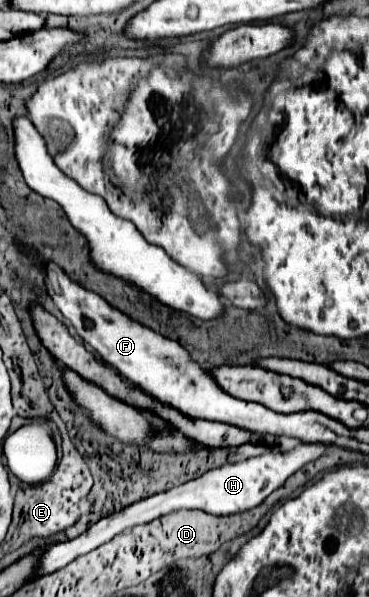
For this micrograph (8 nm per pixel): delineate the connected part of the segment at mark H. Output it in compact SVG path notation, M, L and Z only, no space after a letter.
M299 443L289 451L273 451L273 453L265 453L261 457L253 457L241 463L225 463L217 469L207 471L205 475L187 481L179 487L173 487L165 493L157 493L151 495L149 499L141 499L109 517L103 517L101 521L97 521L95 525L91 525L85 533L77 535L71 541L65 543L53 543L51 547L47 547L41 557L39 557L39 565L35 569L35 575L31 581L37 581L43 575L49 575L57 569L63 569L65 565L69 565L75 557L81 557L89 551L93 551L95 547L99 547L101 543L107 543L109 539L113 539L115 535L119 535L121 531L125 531L125 527L135 527L141 523L149 523L161 515L167 515L169 511L179 511L179 509L201 509L213 515L231 515L231 513L241 513L241 511L249 511L253 507L257 507L265 497L269 497L277 487L281 487L289 475L293 475L297 469L301 469L305 463L319 459L329 445L323 443Z

